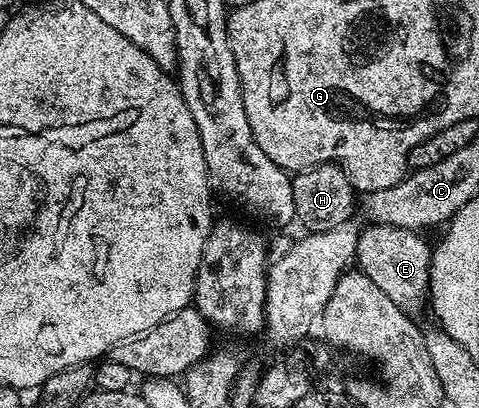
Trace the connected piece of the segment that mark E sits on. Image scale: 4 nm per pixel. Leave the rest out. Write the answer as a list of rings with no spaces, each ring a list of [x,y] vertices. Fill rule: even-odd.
[[[367,224],[360,231],[355,251],[358,271],[365,273],[373,286],[377,286],[407,316],[418,317],[418,312],[429,304],[429,274],[431,273],[432,245],[422,240],[413,228],[389,226],[388,224]]]

